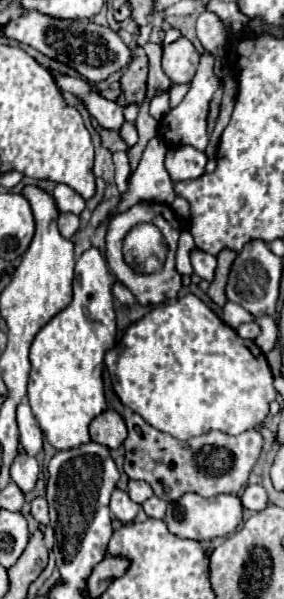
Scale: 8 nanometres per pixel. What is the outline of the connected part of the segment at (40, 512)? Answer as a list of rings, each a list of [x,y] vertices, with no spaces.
[[[36,498],[36,500],[32,502],[32,510],[30,510],[30,514],[34,516],[36,522],[48,526],[48,522],[50,522],[50,520],[48,520],[48,502],[46,502],[44,498]]]

